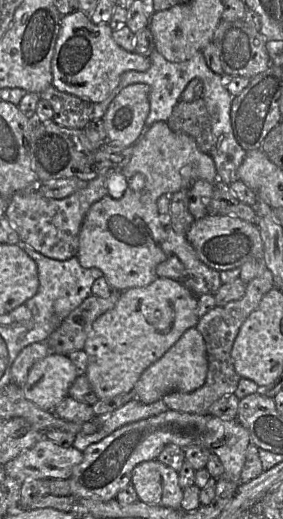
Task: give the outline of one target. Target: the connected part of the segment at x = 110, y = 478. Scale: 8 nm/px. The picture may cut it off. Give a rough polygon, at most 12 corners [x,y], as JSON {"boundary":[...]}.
{"boundary":[[169,409],[83,451],[71,495],[115,499],[164,447],[197,445],[242,484],[250,443],[236,419]]}

